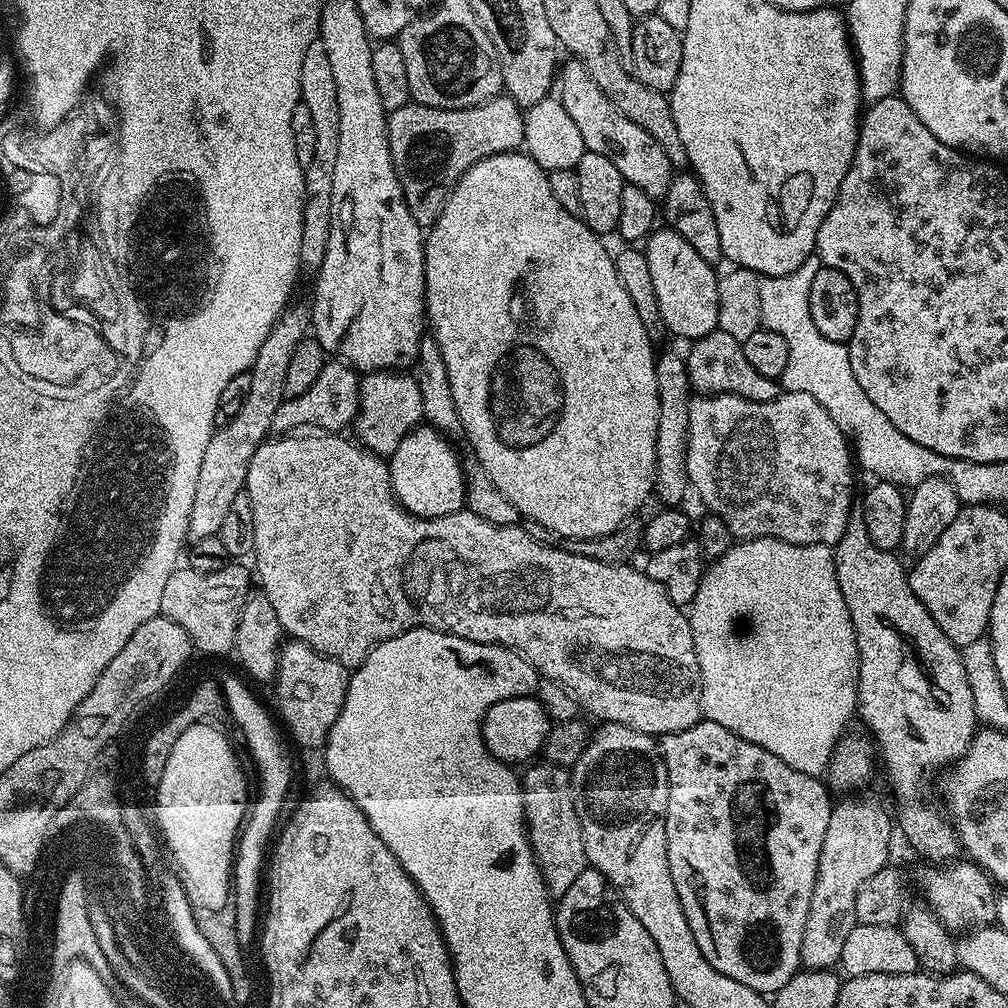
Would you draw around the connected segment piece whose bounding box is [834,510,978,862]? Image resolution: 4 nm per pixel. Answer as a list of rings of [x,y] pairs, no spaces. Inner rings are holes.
[[[853,511],[846,522],[846,530],[842,530],[842,538],[834,545],[834,555],[836,557],[836,573],[838,574],[838,586],[842,590],[842,598],[846,602],[846,610],[850,610],[850,618],[854,622],[854,634],[858,642],[858,654],[860,655],[860,681],[858,682],[858,694],[856,695],[856,707],[858,709],[859,719],[864,719],[866,727],[872,731],[871,739],[876,739],[875,747],[878,749],[878,756],[884,759],[884,768],[888,771],[888,780],[892,783],[892,792],[896,795],[896,812],[894,808],[894,820],[898,825],[898,832],[908,839],[908,844],[921,856],[922,859],[928,860],[924,862],[952,862],[961,855],[960,837],[956,835],[956,829],[953,821],[950,819],[949,813],[943,807],[931,808],[928,805],[928,792],[924,787],[928,784],[928,779],[932,776],[935,768],[941,770],[947,769],[956,763],[962,754],[966,754],[966,750],[970,746],[972,737],[978,731],[978,714],[974,710],[974,694],[970,694],[970,681],[966,679],[966,666],[962,666],[962,658],[960,657],[960,648],[954,642],[950,642],[950,638],[946,638],[946,634],[942,634],[942,630],[938,630],[938,622],[934,622],[934,618],[930,618],[930,610],[926,610],[926,606],[922,606],[922,602],[918,602],[918,598],[914,594],[914,590],[908,584],[908,572],[906,568],[900,565],[900,560],[896,557],[895,551],[883,552],[878,546],[874,546],[874,542],[870,542],[870,534],[866,530],[866,522],[864,521],[863,511]]]

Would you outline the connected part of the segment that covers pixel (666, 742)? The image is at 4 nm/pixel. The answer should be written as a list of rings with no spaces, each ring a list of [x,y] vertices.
[[[701,718],[697,724],[686,730],[659,737],[658,743],[660,757],[664,759],[668,775],[668,801],[664,825],[666,826],[670,878],[674,878],[674,886],[678,890],[682,910],[690,922],[690,931],[694,933],[694,942],[698,942],[698,950],[702,950],[706,962],[710,962],[714,970],[734,978],[734,982],[742,982],[742,986],[750,986],[750,990],[755,992],[775,994],[785,988],[790,978],[802,968],[800,959],[802,938],[806,931],[811,898],[814,895],[819,864],[818,854],[822,854],[822,838],[826,838],[826,826],[830,823],[833,797],[828,797],[829,789],[823,779],[802,774],[802,770],[794,770],[794,766],[786,766],[786,762],[782,762],[782,758],[776,757],[775,754],[770,754],[770,750],[762,750],[762,746],[756,746],[754,742],[746,742],[746,738],[738,738],[738,734],[726,730],[726,726],[718,726],[718,722]]]

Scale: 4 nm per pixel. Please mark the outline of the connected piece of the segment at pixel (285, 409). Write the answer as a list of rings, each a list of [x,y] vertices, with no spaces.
[[[332,358],[324,363],[317,381],[304,394],[286,398],[274,413],[272,432],[276,434],[292,434],[303,424],[309,424],[309,429],[323,430],[328,434],[336,434],[344,427],[351,425],[360,409],[360,376],[351,364]]]

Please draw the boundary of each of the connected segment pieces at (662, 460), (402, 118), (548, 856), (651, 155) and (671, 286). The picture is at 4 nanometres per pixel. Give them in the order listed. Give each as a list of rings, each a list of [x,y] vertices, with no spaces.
[[[664,352],[659,353],[656,356],[656,365],[654,366],[654,383],[658,386],[658,438],[656,439],[656,483],[654,485],[654,496],[655,499],[660,499],[659,502],[664,506],[680,506],[685,502],[684,495],[687,492],[690,492],[690,485],[688,482],[688,427],[690,426],[690,406],[692,405],[692,401],[694,399],[694,393],[692,391],[692,383],[690,382],[690,378],[688,377],[688,361],[685,359],[683,355],[680,356],[676,352]]]
[[[501,94],[493,98],[493,100],[487,100],[484,104],[478,106],[470,106],[469,108],[431,108],[425,104],[418,104],[415,102],[409,102],[406,106],[402,106],[398,110],[389,112],[388,114],[388,141],[390,142],[390,158],[394,162],[394,170],[398,174],[398,182],[402,186],[404,191],[404,197],[406,198],[406,206],[410,210],[410,214],[414,214],[414,222],[418,222],[421,229],[427,230],[431,228],[432,223],[438,219],[442,214],[442,210],[446,206],[448,196],[452,192],[452,188],[462,178],[462,174],[466,174],[466,170],[470,170],[470,166],[477,164],[482,158],[487,156],[493,156],[499,152],[515,152],[525,143],[524,141],[524,115],[519,104],[507,94]]]
[[[536,762],[523,769],[522,783],[528,822],[528,839],[532,842],[532,853],[536,856],[536,864],[540,868],[540,873],[543,876],[548,876],[545,884],[548,887],[549,895],[558,898],[570,888],[571,883],[588,867],[586,846],[582,842],[582,830],[572,801],[572,777],[565,765]]]
[[[568,58],[565,64],[563,61],[558,76],[558,99],[570,114],[570,119],[578,126],[587,151],[602,154],[602,158],[610,158],[610,162],[618,166],[618,174],[622,174],[625,184],[638,186],[638,190],[646,190],[646,194],[653,198],[663,198],[674,175],[674,167],[666,156],[666,151],[642,126],[632,122],[622,110],[618,110],[587,73],[584,62]]]
[[[660,226],[647,237],[642,251],[646,262],[650,262],[650,279],[654,281],[654,294],[658,294],[658,306],[664,319],[665,329],[676,336],[681,336],[685,342],[702,338],[706,334],[717,331],[718,328],[718,272],[713,265],[706,262],[706,258],[699,256],[690,242],[682,238],[672,228]]]

